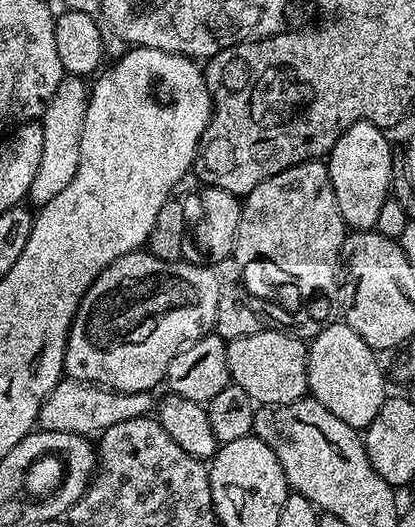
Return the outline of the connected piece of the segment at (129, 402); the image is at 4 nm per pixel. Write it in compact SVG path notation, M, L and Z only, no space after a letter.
M63 379L46 395L41 403L41 410L37 416L37 425L47 431L63 431L74 433L80 437L92 438L107 431L107 427L115 427L115 423L127 423L127 419L139 419L150 416L155 409L155 397L152 392L148 393L120 393L114 389L104 389L101 385L90 385L87 381L74 381Z

